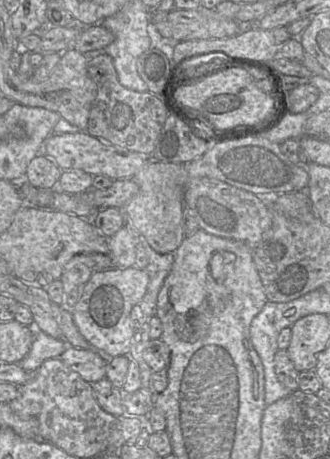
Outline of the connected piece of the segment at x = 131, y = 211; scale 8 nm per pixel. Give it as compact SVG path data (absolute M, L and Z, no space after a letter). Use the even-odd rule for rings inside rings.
M150 159L132 178L138 186L139 186L139 191L138 193L133 196L127 204L123 208L123 213L126 217L126 224L130 224L142 237L143 243L148 243L150 247L156 251L159 254L167 254L167 253L174 253L179 246L182 244L185 235L184 235L184 230L183 230L183 222L182 222L182 217L183 217L183 210L185 207L184 204L184 193L186 188L189 185L189 178L186 170L186 166L181 163L168 163L168 162L162 162L162 161L156 161L153 159Z

